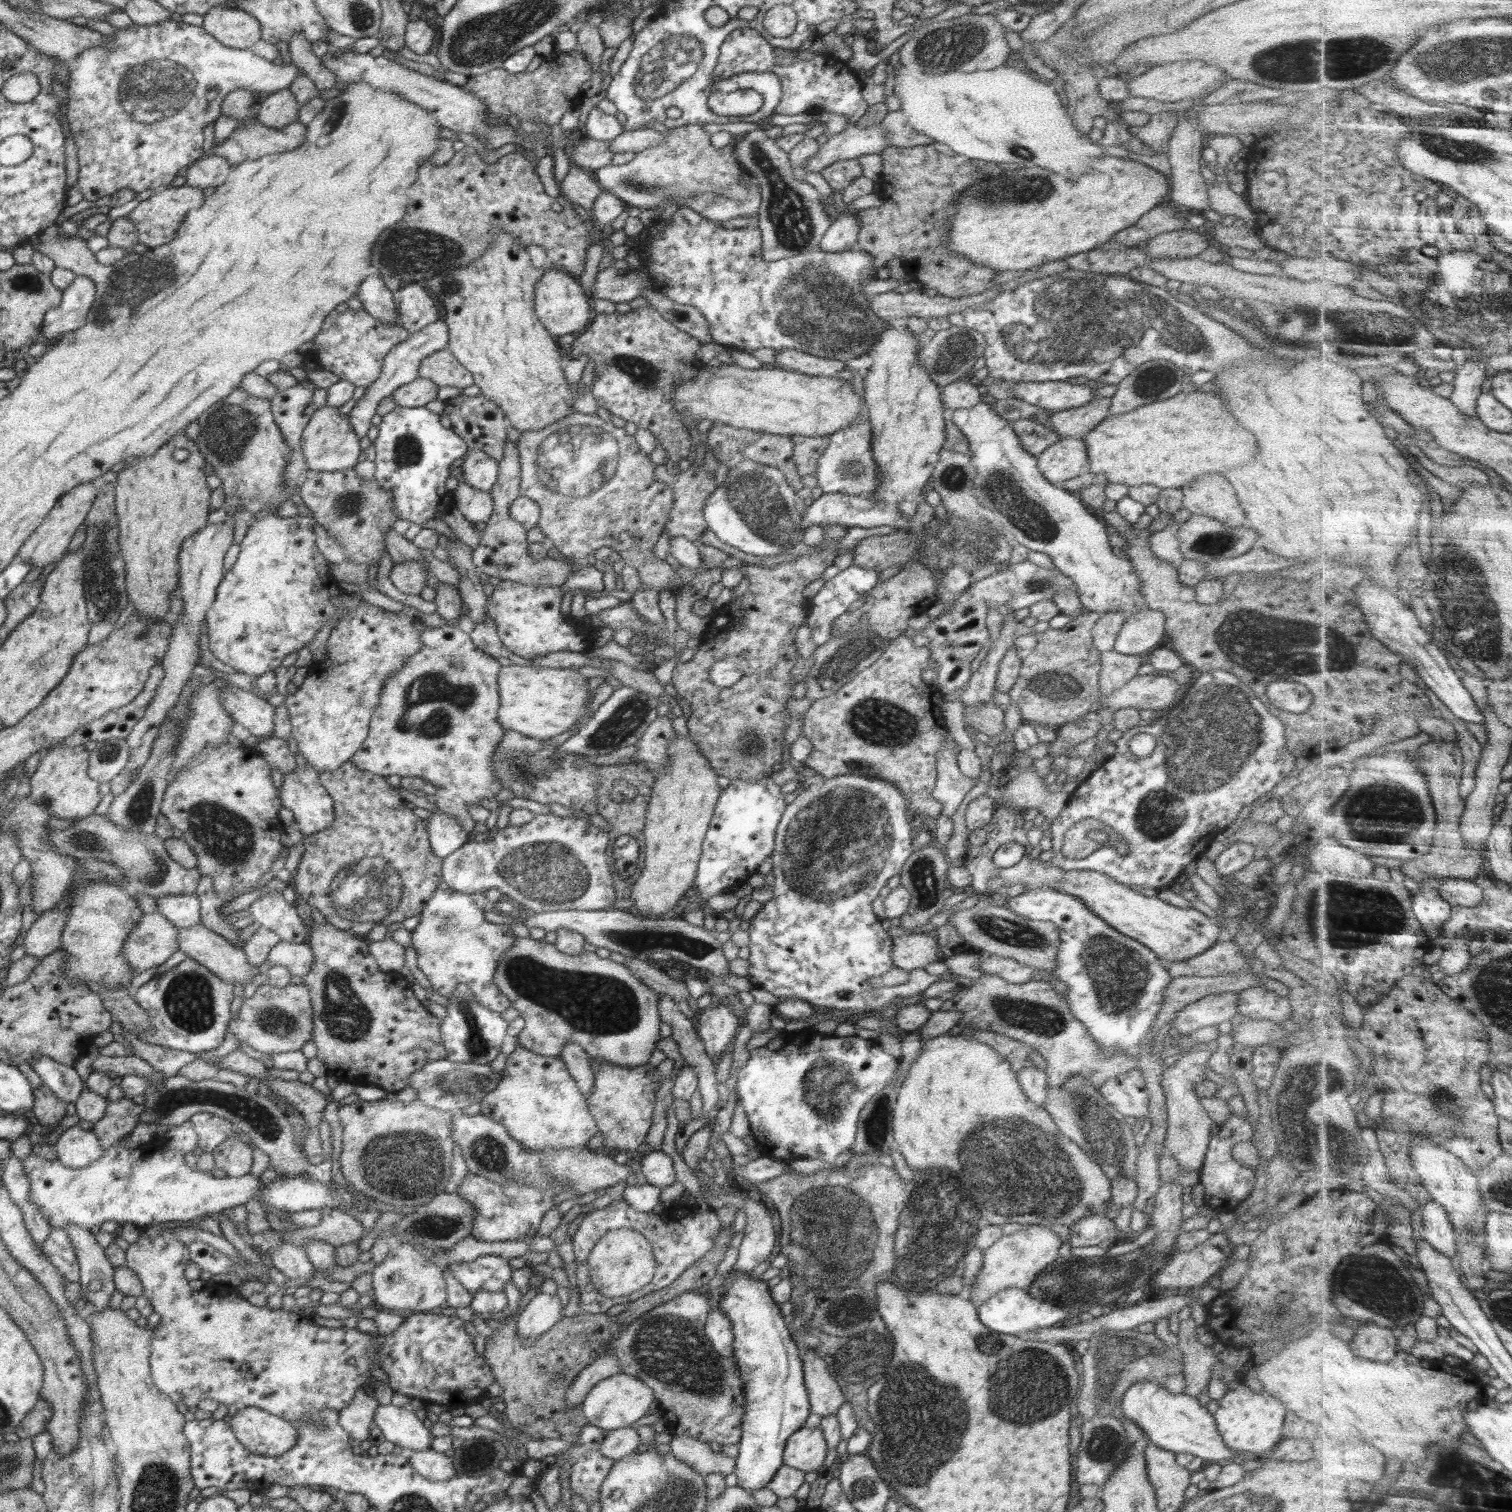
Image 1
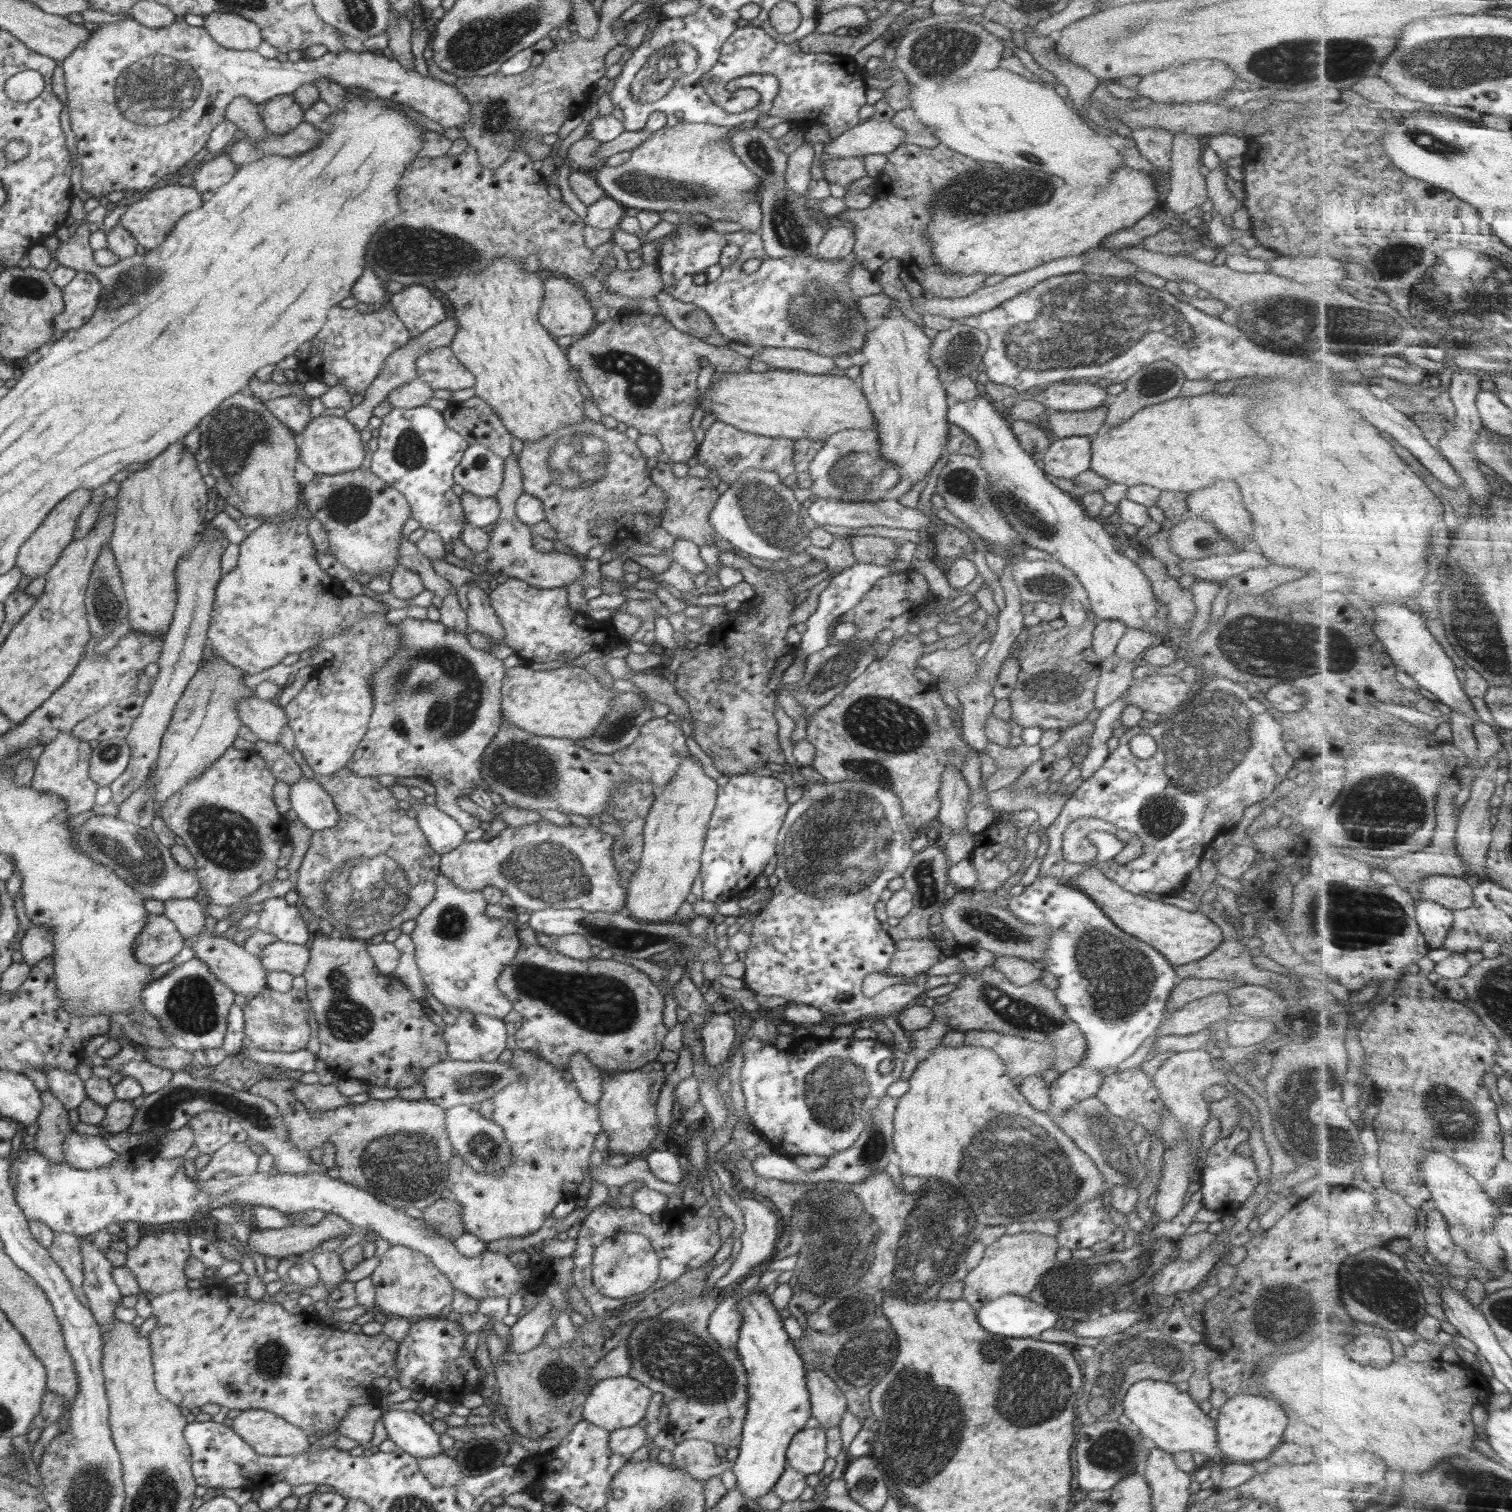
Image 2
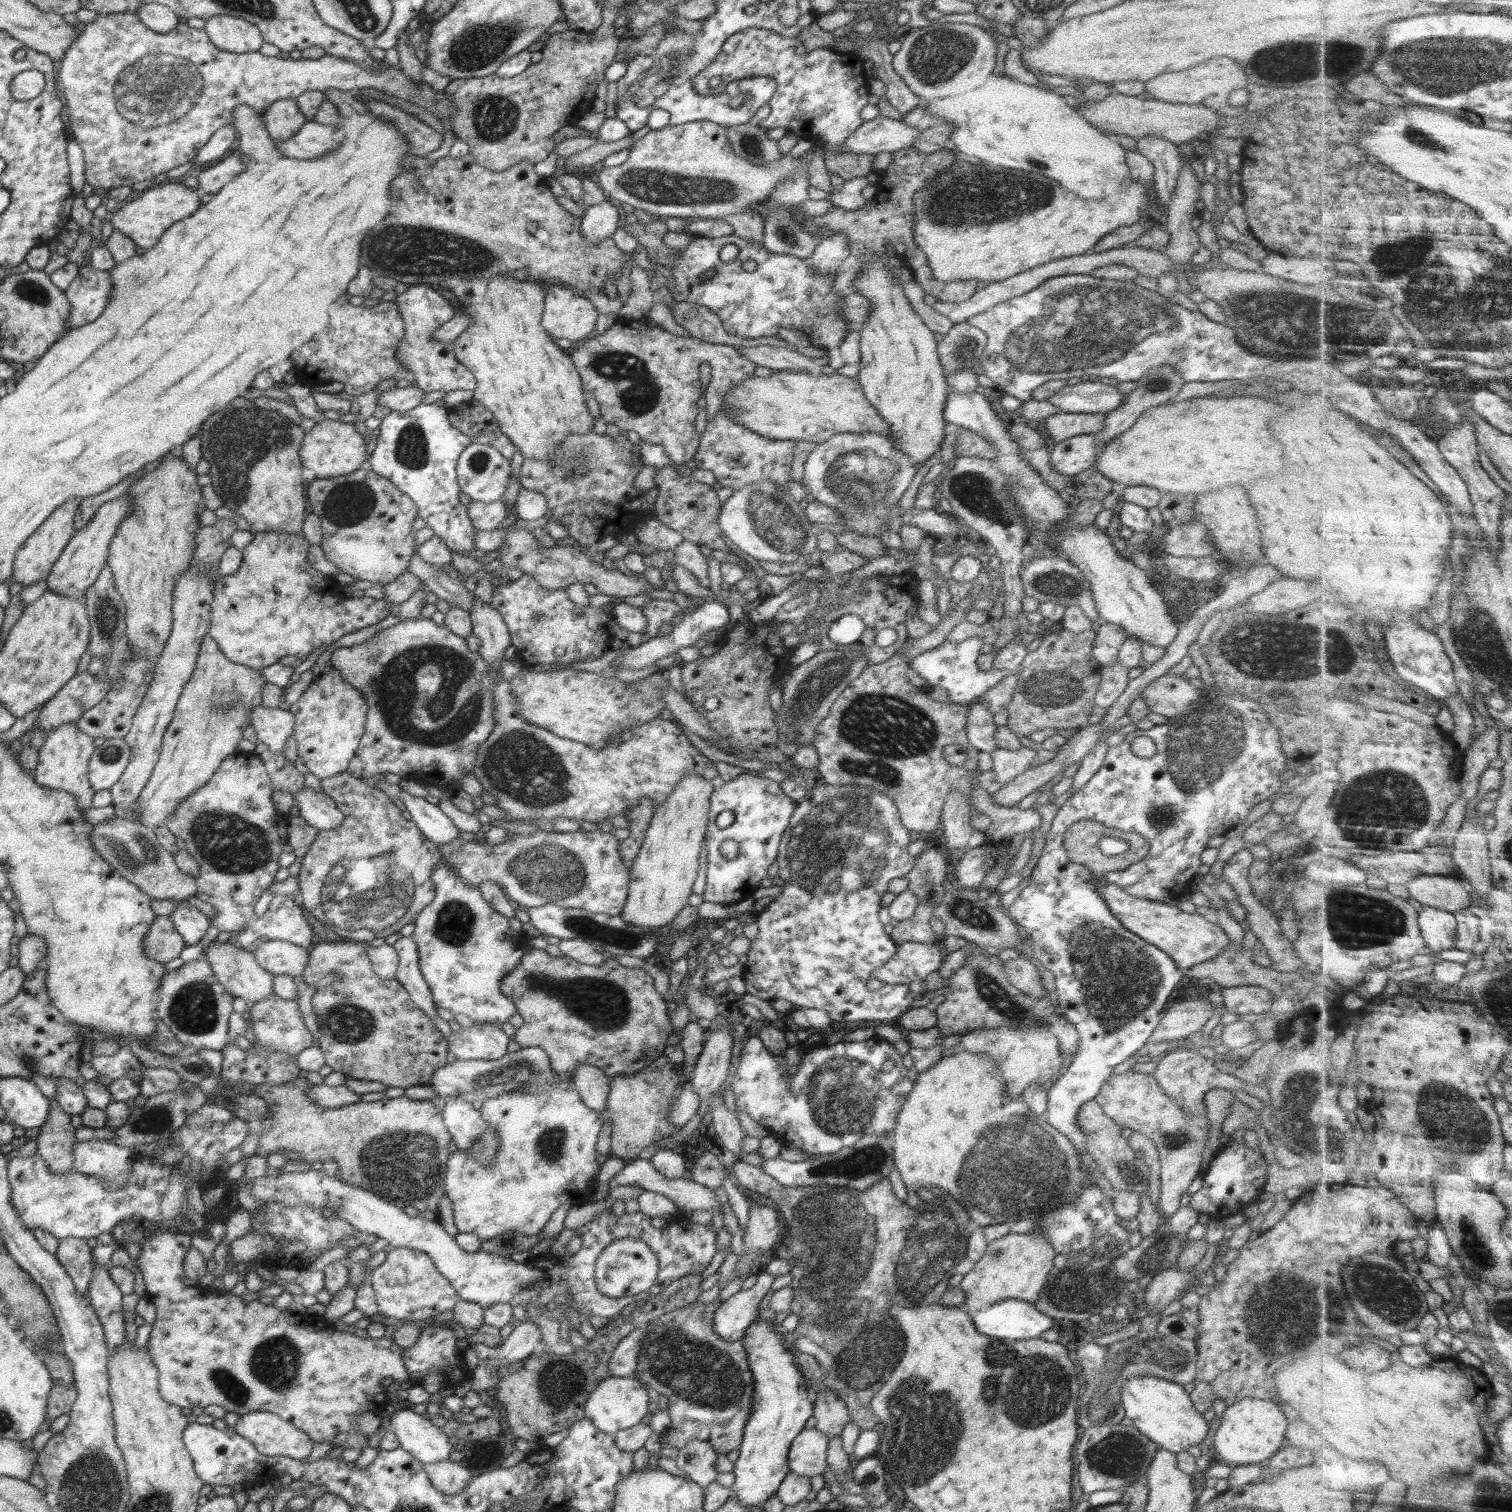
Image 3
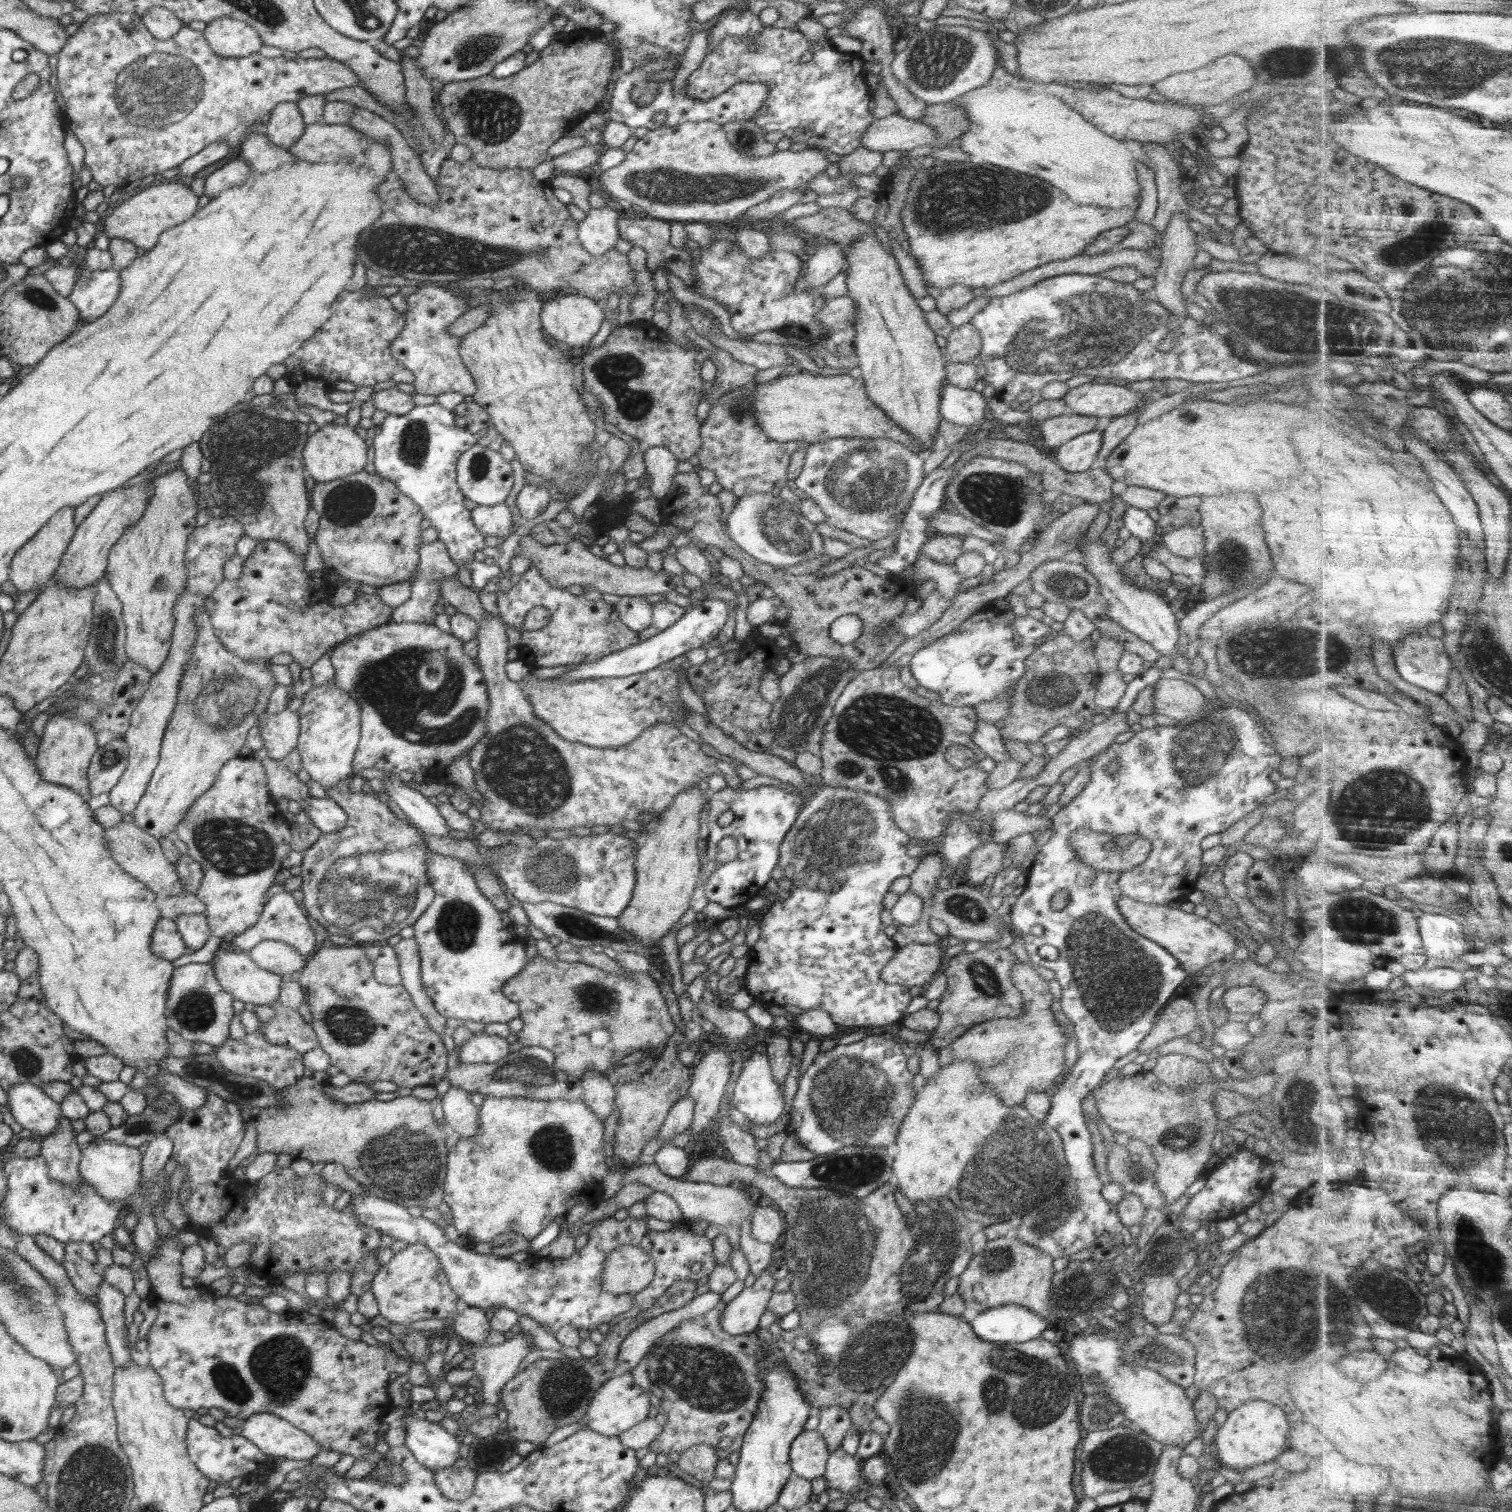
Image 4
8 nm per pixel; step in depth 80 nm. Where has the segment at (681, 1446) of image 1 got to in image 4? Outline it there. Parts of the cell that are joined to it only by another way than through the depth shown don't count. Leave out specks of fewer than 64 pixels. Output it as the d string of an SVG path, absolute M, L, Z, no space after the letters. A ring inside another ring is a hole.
M695 1444L683 1450L675 1464L682 1472L703 1482L705 1487L715 1477L717 1459L715 1450L710 1445Z

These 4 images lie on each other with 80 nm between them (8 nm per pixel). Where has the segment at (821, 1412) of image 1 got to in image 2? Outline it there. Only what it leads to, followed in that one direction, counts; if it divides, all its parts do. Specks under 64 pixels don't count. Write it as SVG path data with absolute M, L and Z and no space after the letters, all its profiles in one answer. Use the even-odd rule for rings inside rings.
M810 1370L805 1373L811 1413L820 1422L820 1427L840 1424L842 1415L847 1411L847 1400L837 1384L824 1372Z

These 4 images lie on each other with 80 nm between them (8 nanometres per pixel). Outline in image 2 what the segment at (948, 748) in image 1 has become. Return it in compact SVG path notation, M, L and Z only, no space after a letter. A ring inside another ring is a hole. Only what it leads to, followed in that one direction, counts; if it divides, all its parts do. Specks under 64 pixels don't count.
M948 766L941 774L942 784L938 791L941 802L939 820L951 831L953 836L958 834L962 828L967 830L968 798L971 790L958 769Z

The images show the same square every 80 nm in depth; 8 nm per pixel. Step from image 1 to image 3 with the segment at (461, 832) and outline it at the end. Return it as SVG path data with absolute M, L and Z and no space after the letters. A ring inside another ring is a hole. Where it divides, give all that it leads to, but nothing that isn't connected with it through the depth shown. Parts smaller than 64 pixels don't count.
M402 791L398 798L410 812L410 818L417 824L420 832L435 845L448 844L458 838L461 830L442 812L441 805L434 805L424 797L414 796L407 791Z

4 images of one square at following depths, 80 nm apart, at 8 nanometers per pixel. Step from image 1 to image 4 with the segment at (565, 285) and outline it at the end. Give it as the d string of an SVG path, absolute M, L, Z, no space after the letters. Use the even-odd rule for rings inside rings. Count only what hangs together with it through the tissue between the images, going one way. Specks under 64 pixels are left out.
M550 295L543 301L543 307L541 312L541 325L544 333L556 339L560 344L566 342L566 344L572 347L572 353L580 353L582 349L588 346L590 340L594 338L596 332L600 328L600 324L605 320L604 311L599 307L597 301L593 298L588 298L584 295Z

